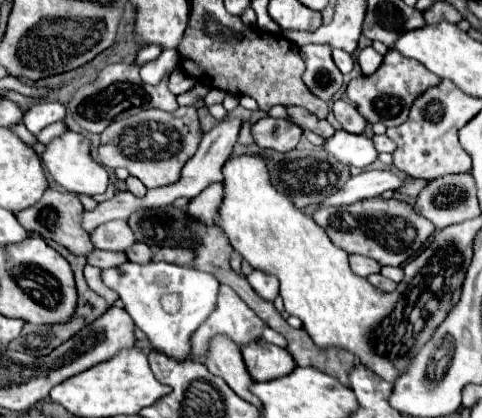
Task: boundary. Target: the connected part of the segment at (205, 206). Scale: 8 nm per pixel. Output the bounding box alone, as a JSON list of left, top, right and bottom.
[188,182,224,226]

